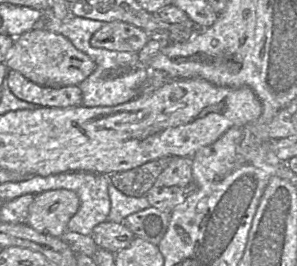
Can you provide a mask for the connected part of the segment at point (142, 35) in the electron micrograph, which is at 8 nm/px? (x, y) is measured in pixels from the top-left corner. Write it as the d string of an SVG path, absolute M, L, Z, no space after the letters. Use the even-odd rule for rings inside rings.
M112 21L94 33L90 43L94 47L112 51L138 53L149 41L150 36L141 28L123 21Z

